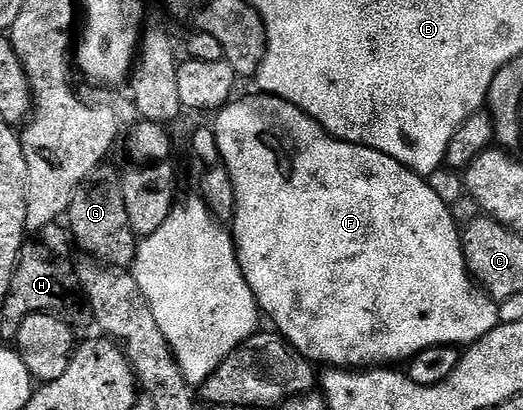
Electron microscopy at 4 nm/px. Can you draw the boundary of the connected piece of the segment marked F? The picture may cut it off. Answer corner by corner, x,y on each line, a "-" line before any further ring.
265,94
246,96
243,100
231,99
225,108
213,117
212,127
216,146
222,155
221,163
231,176
235,187
235,214
232,221
234,245
238,247
240,270
258,299
258,307
271,320
279,336
288,341
299,354
306,356
318,366
365,370
375,366
390,366
393,360
408,362
420,350
432,346
469,346
498,327
498,304
491,300
466,271
466,259
462,253
460,228
454,224
451,205
442,201
442,196
430,185
429,179
417,172
411,172
396,158
380,154
368,146
337,140
330,132
325,132
304,110

